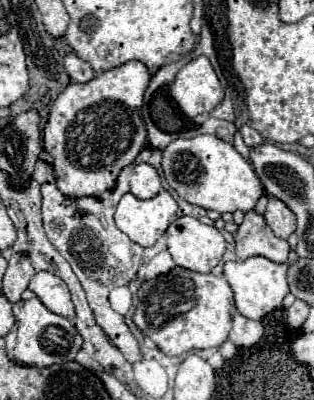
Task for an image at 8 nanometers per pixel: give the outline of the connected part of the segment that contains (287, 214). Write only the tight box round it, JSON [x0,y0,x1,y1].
[265,198,295,240]

